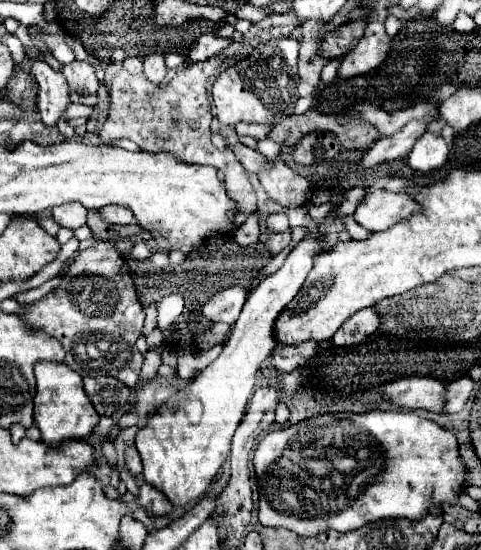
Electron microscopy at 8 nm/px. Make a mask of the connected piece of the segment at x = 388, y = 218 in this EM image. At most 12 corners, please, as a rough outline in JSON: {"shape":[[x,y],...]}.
{"shape":[[370,191],[354,219],[368,231],[386,231],[422,213],[406,193]]}

